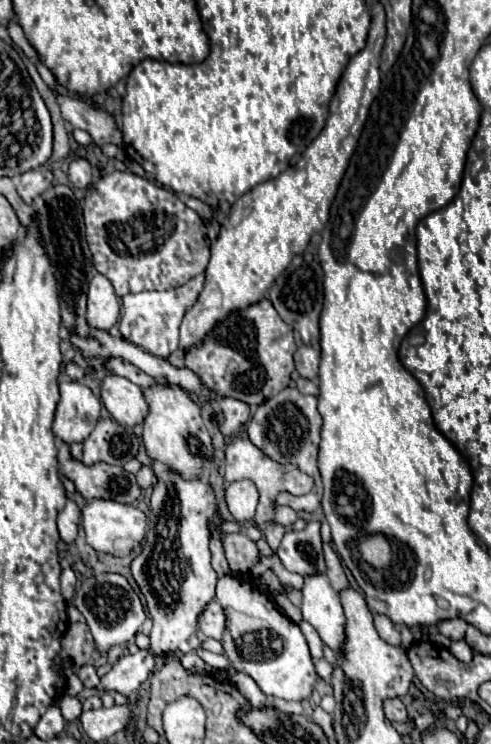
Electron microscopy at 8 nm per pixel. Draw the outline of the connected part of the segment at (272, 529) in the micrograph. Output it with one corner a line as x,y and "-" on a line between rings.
269,524
265,528
265,540
267,540
267,544
269,544
271,550
279,548
279,544
283,540
283,534
285,534
285,528
281,524

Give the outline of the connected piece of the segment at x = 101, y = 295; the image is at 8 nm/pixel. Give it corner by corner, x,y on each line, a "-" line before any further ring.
97,274
89,284
87,324
91,328
109,330
119,320
119,312
121,312
121,304
117,302
111,282
105,276

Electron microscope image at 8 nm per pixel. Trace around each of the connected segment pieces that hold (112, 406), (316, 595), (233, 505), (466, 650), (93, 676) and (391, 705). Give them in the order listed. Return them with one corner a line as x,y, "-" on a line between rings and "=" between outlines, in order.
105,376
99,384
101,388
101,400
113,420
125,426
137,426
145,418
147,404
143,398
143,392
137,384
129,382
121,376
=
307,576
303,586
303,620
307,620
321,640
331,648
339,650
343,644
345,612
339,594
331,588
327,576
=
251,480
233,482
227,488
227,506
237,522
253,520
259,504
259,492
=
457,640
449,646
449,652
453,652
453,656
457,656
461,662
469,662
473,658
473,650
469,648
469,644
465,640
=
84,665
78,671
78,677
83,682
85,688
92,689
96,688
99,684
99,676
97,675
96,669
92,665
=
399,698
385,700
385,716
387,716
391,722
399,722
399,724
407,724
407,722
409,722
405,704
403,704

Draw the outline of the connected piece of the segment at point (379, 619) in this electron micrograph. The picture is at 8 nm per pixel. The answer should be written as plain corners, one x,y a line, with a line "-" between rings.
373,614
373,622
375,622
375,628
379,632
379,636
391,644
391,646
401,646
401,634
399,634
399,628
397,624
391,622
389,616
385,614

